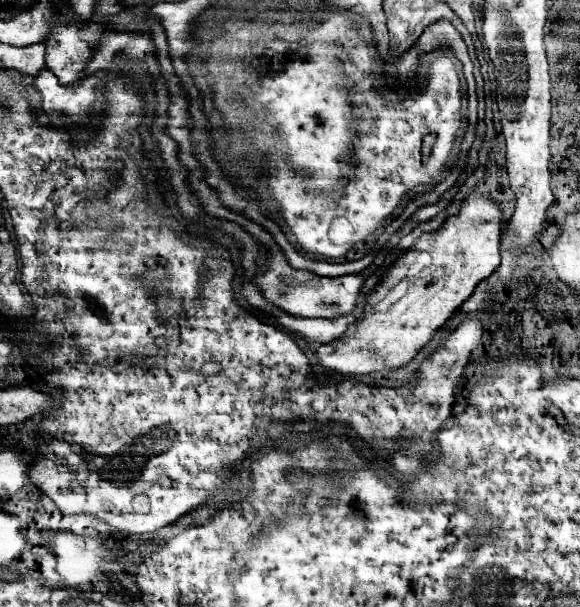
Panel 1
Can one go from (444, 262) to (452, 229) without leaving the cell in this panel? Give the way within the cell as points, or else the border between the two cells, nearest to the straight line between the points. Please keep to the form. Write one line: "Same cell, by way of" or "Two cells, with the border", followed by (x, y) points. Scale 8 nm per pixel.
Same cell, by way of (442, 246)

